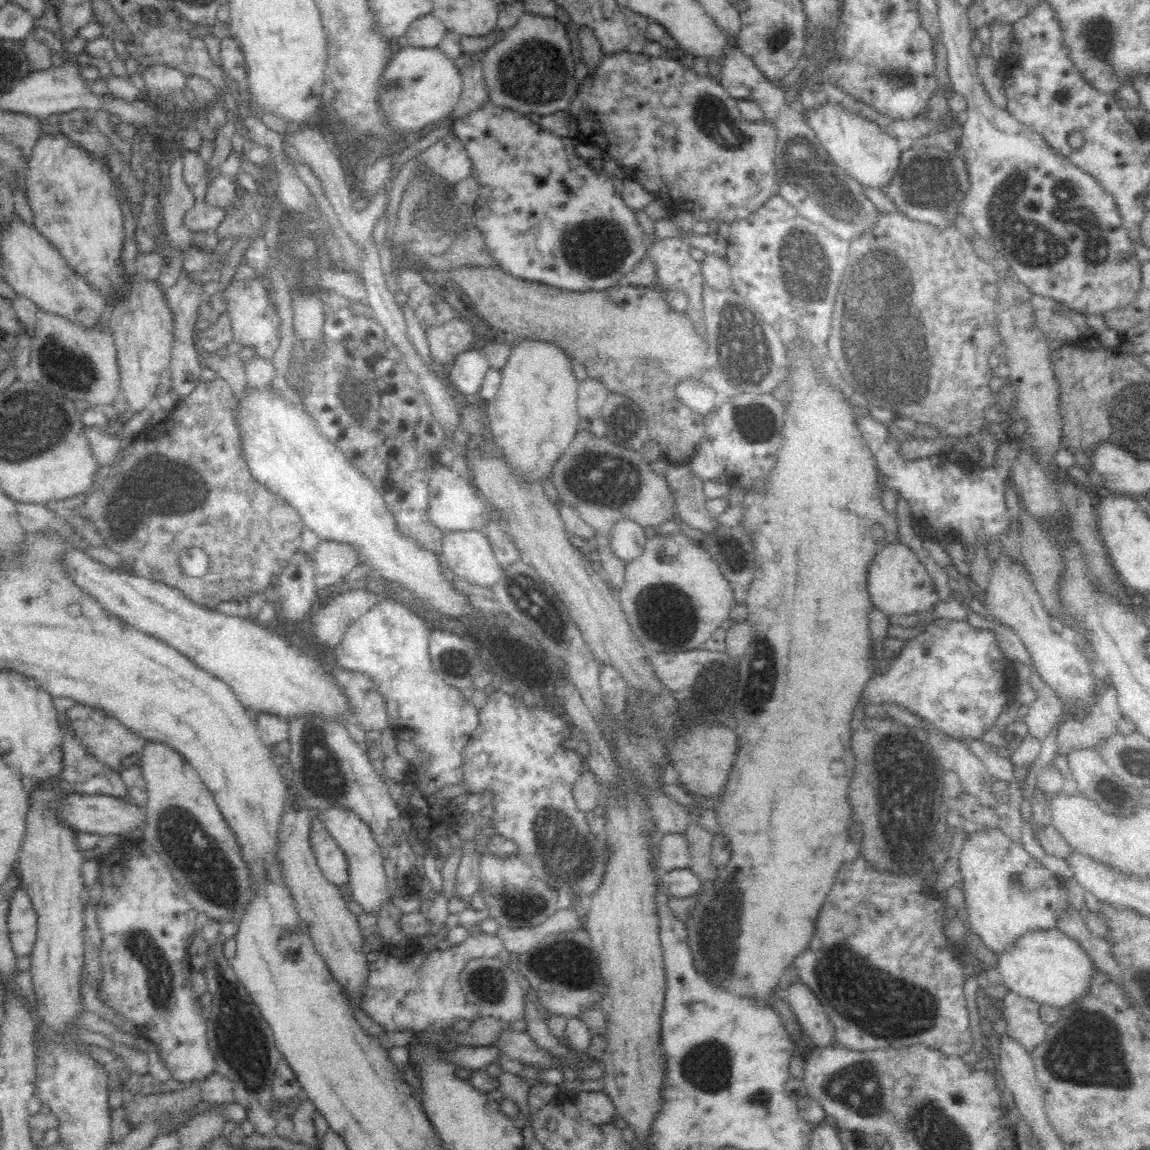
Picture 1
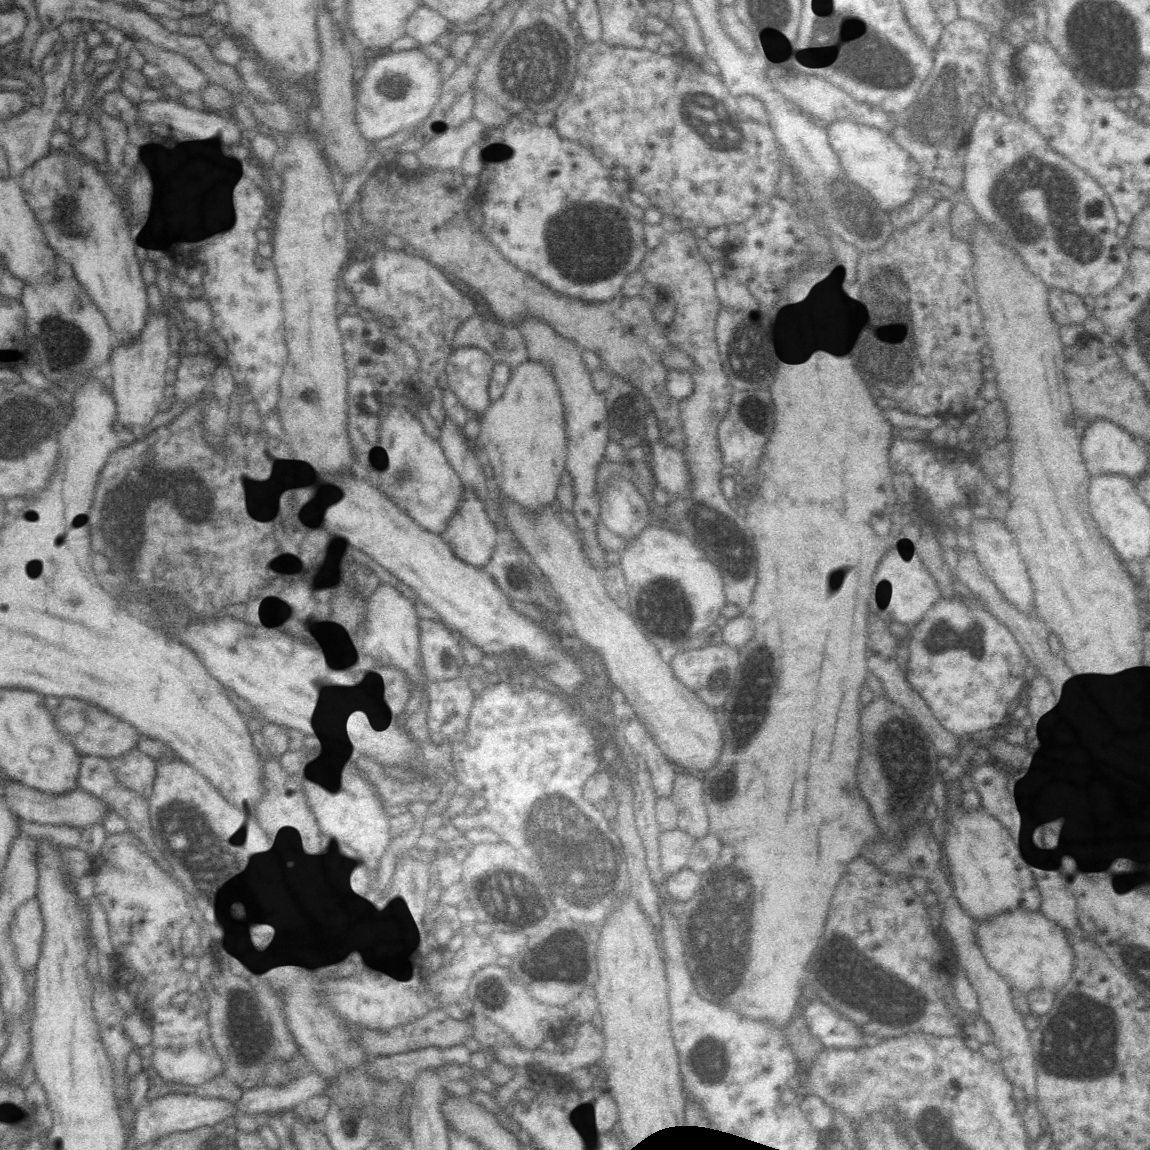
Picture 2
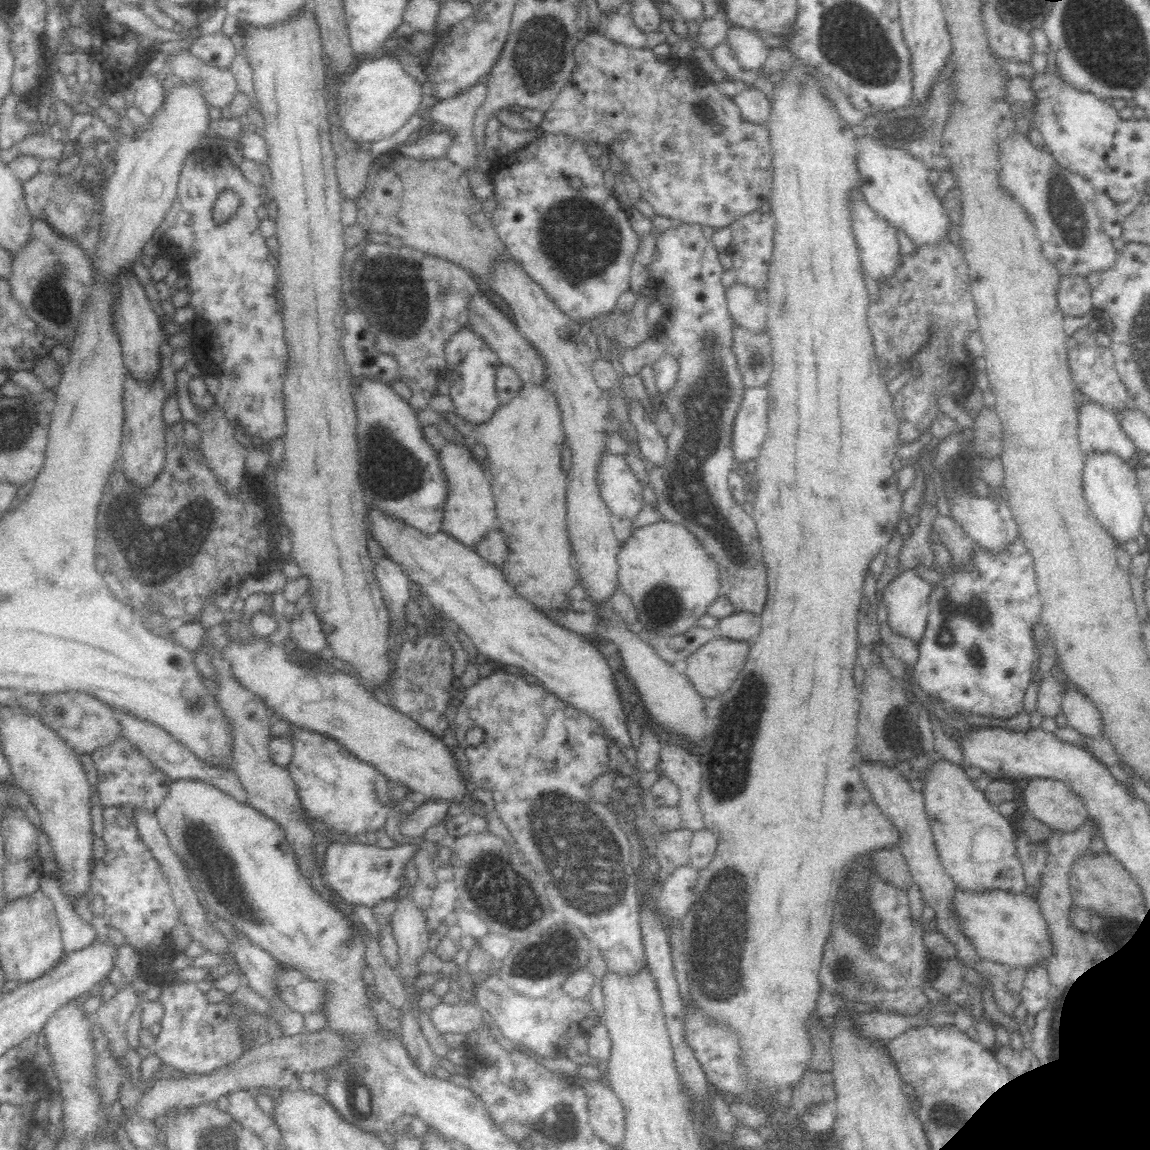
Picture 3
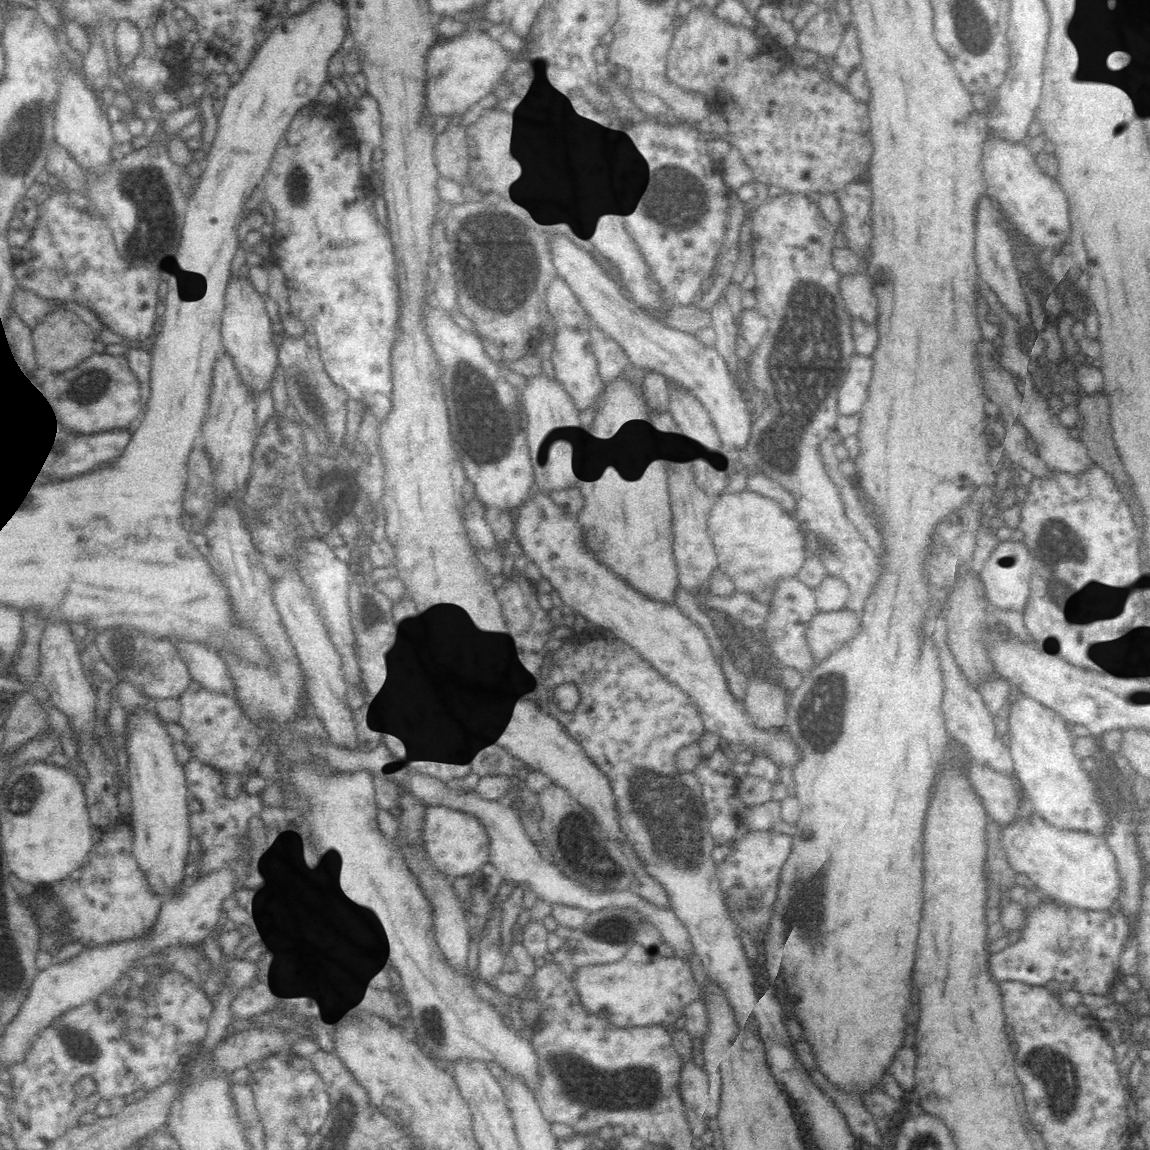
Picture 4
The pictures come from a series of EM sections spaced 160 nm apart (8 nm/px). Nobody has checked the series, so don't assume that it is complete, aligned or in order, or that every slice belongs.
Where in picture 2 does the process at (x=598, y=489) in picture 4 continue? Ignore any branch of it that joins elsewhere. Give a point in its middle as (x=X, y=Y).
(x=525, y=433)

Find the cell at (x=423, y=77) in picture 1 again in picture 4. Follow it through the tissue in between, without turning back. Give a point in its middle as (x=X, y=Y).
(x=460, y=75)

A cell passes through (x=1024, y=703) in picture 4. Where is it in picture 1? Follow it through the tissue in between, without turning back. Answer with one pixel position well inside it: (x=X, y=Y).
(x=1007, y=893)

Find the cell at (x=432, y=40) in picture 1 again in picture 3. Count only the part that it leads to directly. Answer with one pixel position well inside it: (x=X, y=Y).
(x=421, y=13)

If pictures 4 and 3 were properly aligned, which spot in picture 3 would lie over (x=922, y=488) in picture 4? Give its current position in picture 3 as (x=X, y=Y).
(x=829, y=513)

